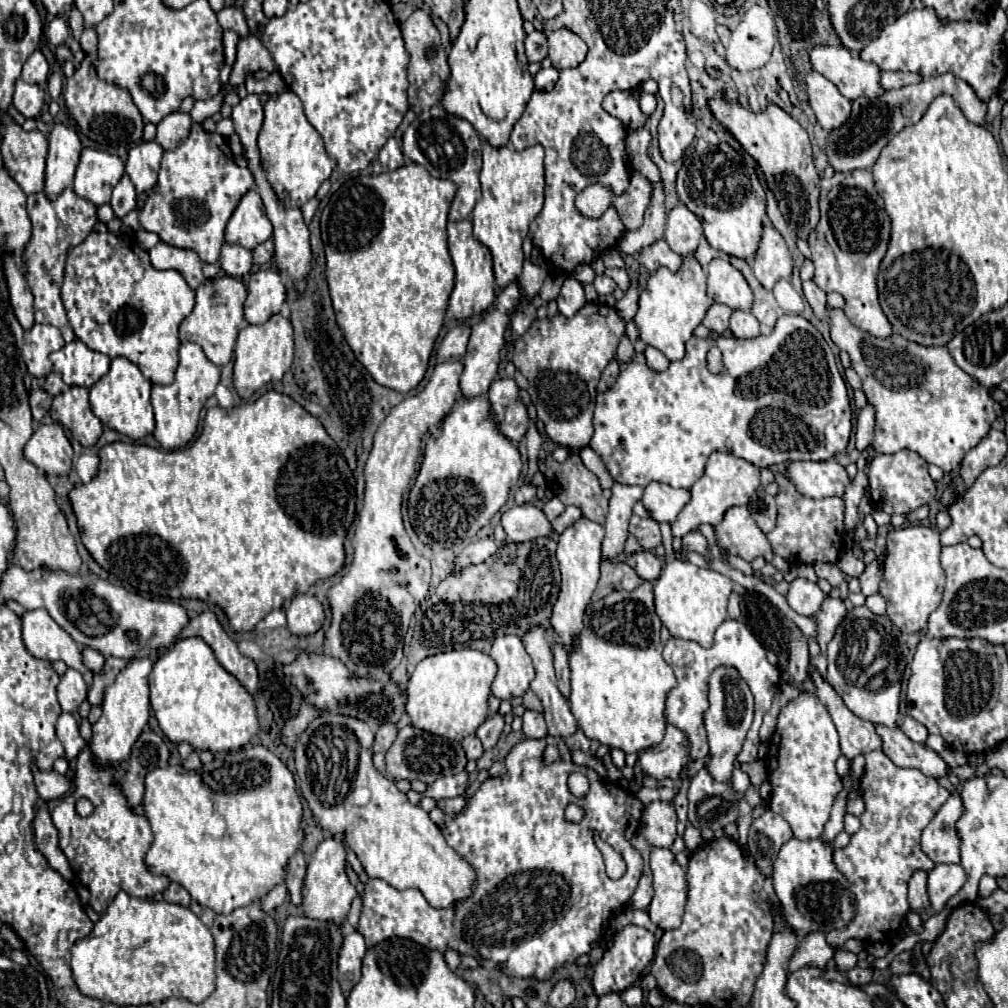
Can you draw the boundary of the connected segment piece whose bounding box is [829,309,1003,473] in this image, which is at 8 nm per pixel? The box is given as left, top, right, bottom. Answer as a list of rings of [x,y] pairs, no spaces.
[[[831,309],[829,323],[833,343],[841,351],[849,353],[851,365],[863,381],[867,401],[875,405],[877,423],[871,447],[877,453],[897,453],[899,449],[911,449],[919,453],[927,463],[933,463],[941,467],[945,473],[949,473],[961,465],[965,453],[971,451],[989,433],[993,421],[1003,415],[1001,405],[991,397],[991,389],[979,385],[977,379],[959,369],[947,347],[917,345],[903,339],[901,335],[891,335],[885,339],[873,337],[867,331],[861,331],[855,325],[851,325],[843,309]]]

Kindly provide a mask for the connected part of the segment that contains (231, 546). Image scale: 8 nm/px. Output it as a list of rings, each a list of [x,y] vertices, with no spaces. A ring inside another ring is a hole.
[[[269,391],[261,395],[257,401],[223,409],[223,407],[209,407],[205,415],[205,425],[201,435],[191,443],[191,447],[163,451],[147,445],[137,443],[111,443],[99,451],[99,473],[87,485],[77,485],[69,493],[73,511],[77,515],[79,533],[83,535],[83,543],[93,555],[93,559],[105,567],[109,573],[117,575],[121,581],[129,583],[141,595],[151,599],[181,599],[181,597],[195,597],[207,603],[215,603],[225,609],[229,617],[229,625],[233,631],[253,631],[259,621],[265,619],[273,609],[283,609],[287,601],[295,595],[307,593],[311,585],[317,581],[325,581],[339,573],[345,565],[345,537],[355,519],[355,477],[337,447],[337,443],[329,437],[325,427],[307,413],[297,401],[289,395]]]

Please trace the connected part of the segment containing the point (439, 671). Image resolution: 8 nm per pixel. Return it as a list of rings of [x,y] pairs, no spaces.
[[[459,649],[423,659],[411,673],[407,687],[407,713],[411,725],[429,733],[463,741],[487,719],[487,697],[495,679],[495,661],[477,649]]]

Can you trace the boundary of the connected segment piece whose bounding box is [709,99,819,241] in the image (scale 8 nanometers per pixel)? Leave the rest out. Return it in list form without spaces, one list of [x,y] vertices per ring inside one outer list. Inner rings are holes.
[[[711,99],[709,107],[711,107],[713,115],[729,129],[729,133],[743,145],[743,149],[761,165],[769,189],[779,199],[779,203],[787,205],[787,221],[789,221],[791,231],[797,237],[809,241],[809,235],[815,233],[817,223],[819,223],[819,205],[817,205],[817,201],[819,201],[819,175],[817,175],[817,169],[813,165],[811,143],[809,143],[805,129],[791,115],[787,115],[783,109],[779,109],[775,105],[769,105],[761,113],[753,113],[751,109],[741,107],[739,103],[729,103],[727,99]]]

